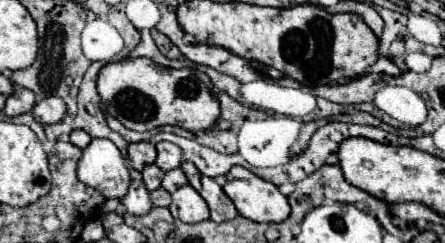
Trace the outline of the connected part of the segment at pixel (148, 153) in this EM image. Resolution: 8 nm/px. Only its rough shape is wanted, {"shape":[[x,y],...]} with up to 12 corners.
{"shape":[[131,143],[131,167],[143,171],[145,165],[155,163],[155,145]]}

